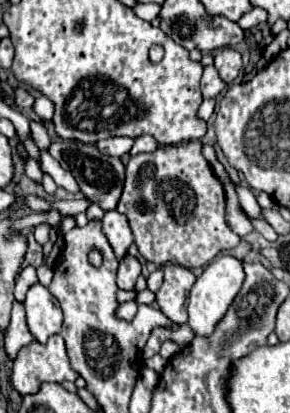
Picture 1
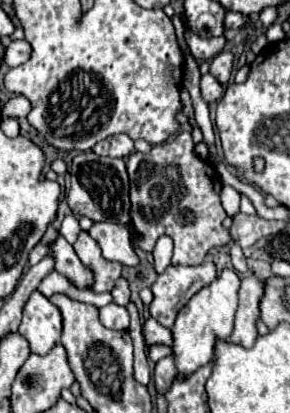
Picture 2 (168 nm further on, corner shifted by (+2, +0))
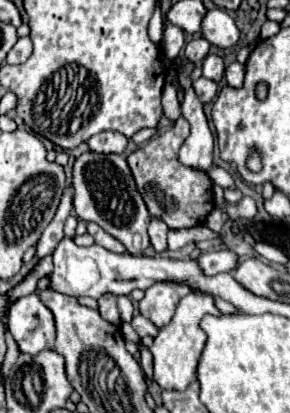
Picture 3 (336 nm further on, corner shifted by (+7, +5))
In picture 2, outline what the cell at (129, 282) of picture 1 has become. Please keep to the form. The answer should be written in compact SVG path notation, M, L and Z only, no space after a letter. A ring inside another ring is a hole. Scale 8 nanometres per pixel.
M123 277L117 279L111 295L113 295L113 303L115 303L115 305L127 307L127 305L129 305L129 283L127 283Z

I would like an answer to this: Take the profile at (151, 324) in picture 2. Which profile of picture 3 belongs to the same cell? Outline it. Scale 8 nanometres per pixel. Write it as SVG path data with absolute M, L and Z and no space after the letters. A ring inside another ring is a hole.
M134 314L134 320L132 320L132 328L138 332L138 336L156 336L158 334L158 328L148 320L144 318L142 314Z

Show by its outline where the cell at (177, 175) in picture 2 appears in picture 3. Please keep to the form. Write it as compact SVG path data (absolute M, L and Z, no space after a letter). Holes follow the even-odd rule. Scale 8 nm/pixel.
M178 118L168 132L148 140L128 156L128 166L136 180L138 192L148 206L150 216L164 220L168 228L192 228L204 224L206 216L214 210L210 176L202 170L188 168L178 160L178 150L188 134L190 124L184 118Z

